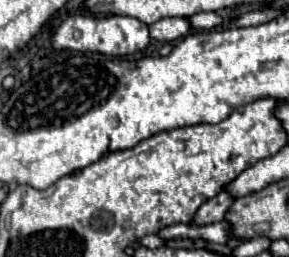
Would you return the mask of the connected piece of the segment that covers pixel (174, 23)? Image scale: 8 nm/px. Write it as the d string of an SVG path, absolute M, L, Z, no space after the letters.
M170 17L170 19L160 19L150 25L150 37L162 43L176 41L180 37L186 37L190 33L192 25L190 19L186 17Z

